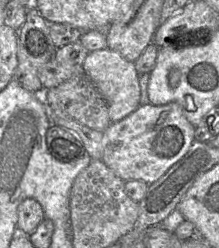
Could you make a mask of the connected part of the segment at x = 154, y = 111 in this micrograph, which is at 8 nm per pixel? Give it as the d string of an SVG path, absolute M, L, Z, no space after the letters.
M176 102L165 105L140 105L134 112L120 121L111 122L103 131L102 161L124 181L143 180L147 184L156 182L189 150L195 141L196 127L185 117L183 110Z

